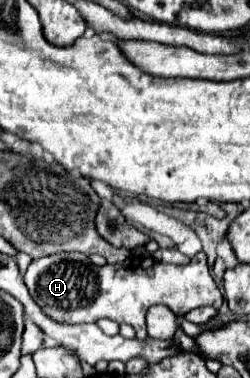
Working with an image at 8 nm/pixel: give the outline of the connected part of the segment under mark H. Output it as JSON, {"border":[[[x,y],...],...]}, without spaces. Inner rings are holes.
{"border":[[[59,252],[33,260],[23,280],[31,298],[51,320],[63,324],[87,324],[97,322],[99,318],[109,318],[117,324],[131,324],[139,340],[147,336],[145,314],[155,304],[167,306],[175,316],[185,316],[193,308],[221,308],[223,304],[223,296],[209,274],[207,256],[203,252],[193,256],[187,266],[171,266],[139,256],[131,256],[121,264],[95,266],[85,254],[79,252],[69,252],[67,266],[67,254]]]}

